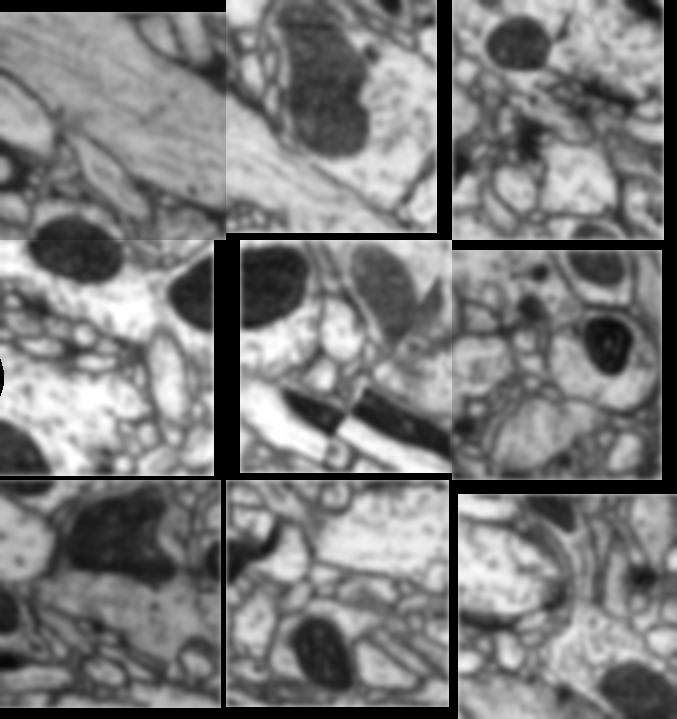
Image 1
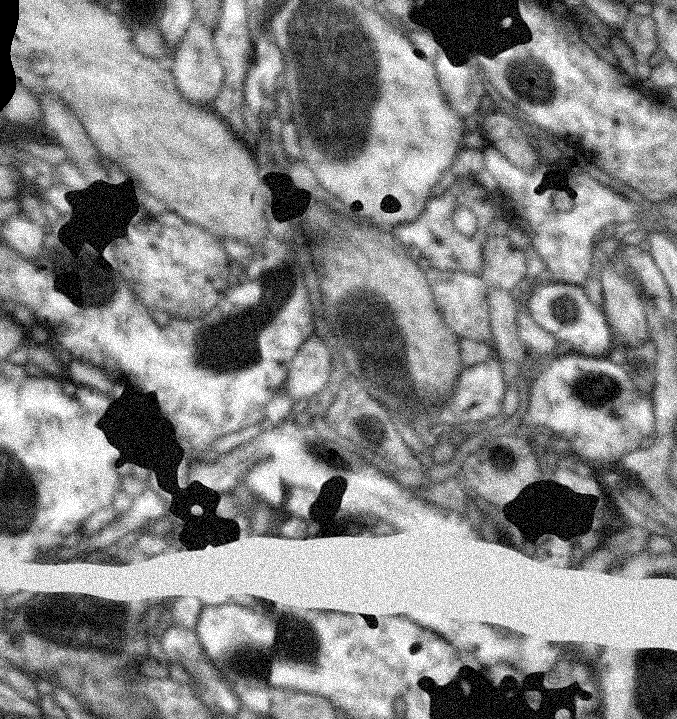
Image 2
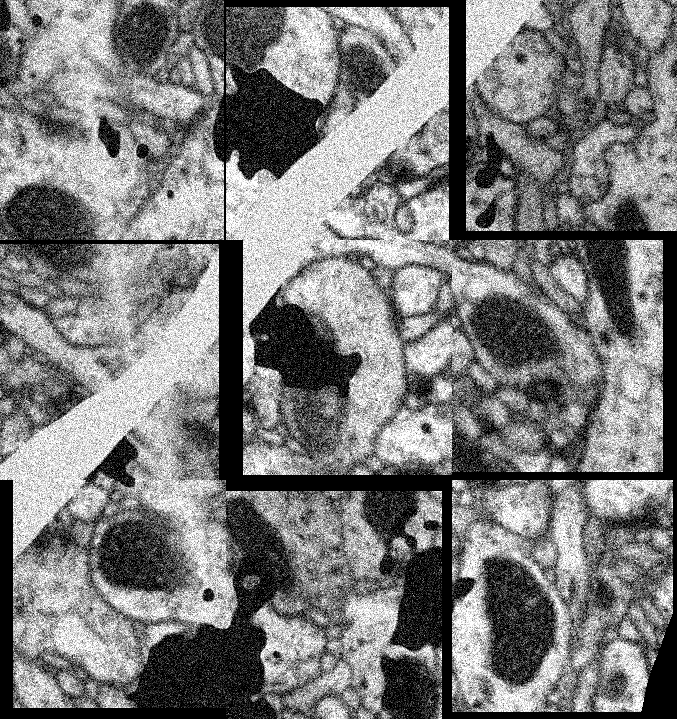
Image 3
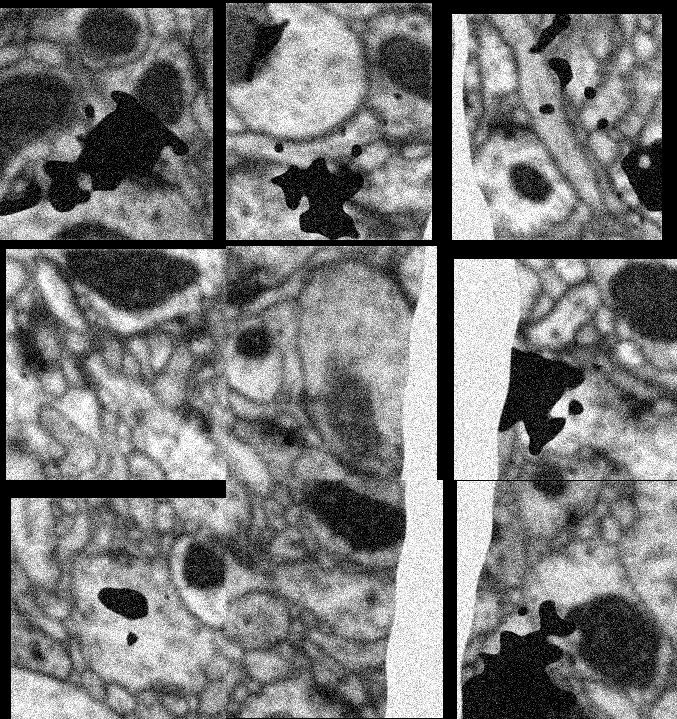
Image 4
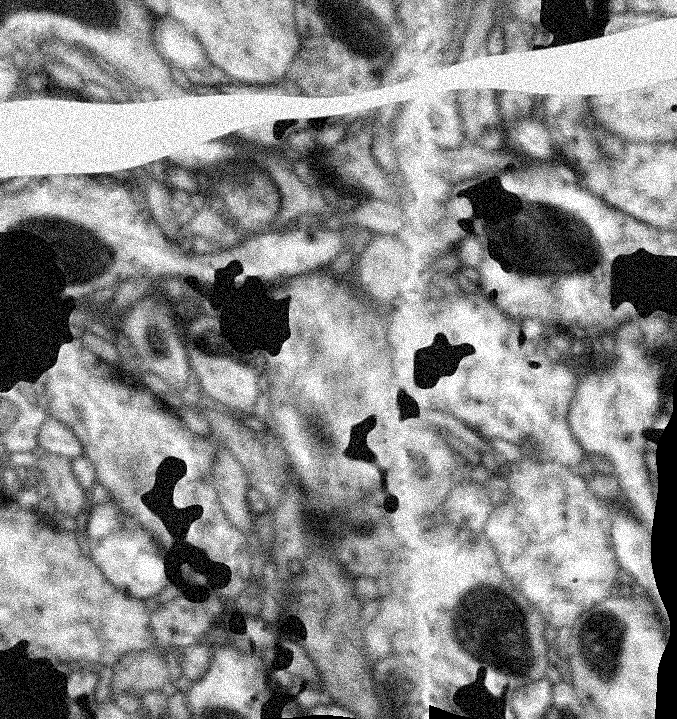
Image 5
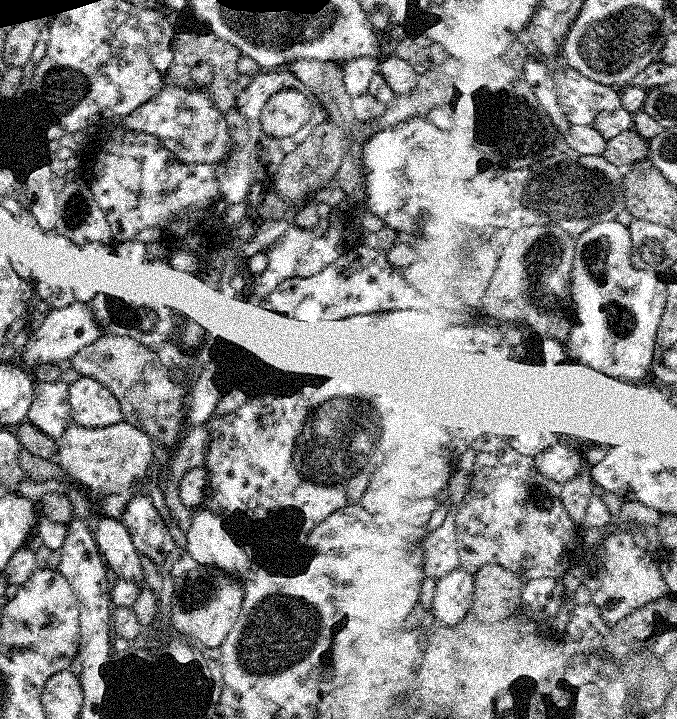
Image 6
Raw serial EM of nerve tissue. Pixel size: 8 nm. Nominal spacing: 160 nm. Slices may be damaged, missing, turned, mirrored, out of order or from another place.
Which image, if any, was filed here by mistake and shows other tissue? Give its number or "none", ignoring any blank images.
6

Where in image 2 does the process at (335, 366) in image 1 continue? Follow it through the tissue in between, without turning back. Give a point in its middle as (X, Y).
(209, 478)

